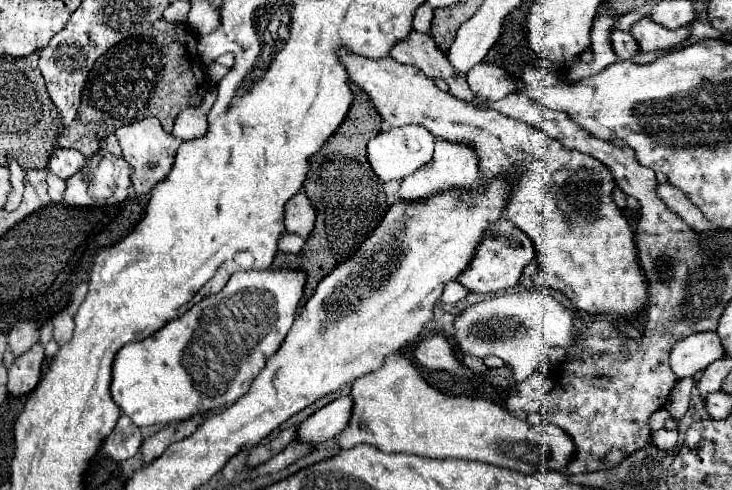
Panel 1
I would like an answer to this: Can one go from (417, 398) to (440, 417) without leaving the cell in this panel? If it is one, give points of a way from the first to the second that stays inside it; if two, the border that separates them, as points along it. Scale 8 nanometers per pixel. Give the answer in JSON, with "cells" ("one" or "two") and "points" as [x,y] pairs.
{"cells":"one","points":[[426,409]]}

